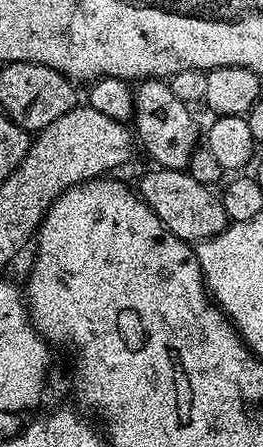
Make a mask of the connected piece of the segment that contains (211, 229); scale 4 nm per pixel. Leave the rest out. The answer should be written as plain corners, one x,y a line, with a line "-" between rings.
155,166
150,170
152,172
140,178
137,191
174,236
188,242
198,242
227,229
229,221
225,206
214,187
197,182
187,170
181,168

